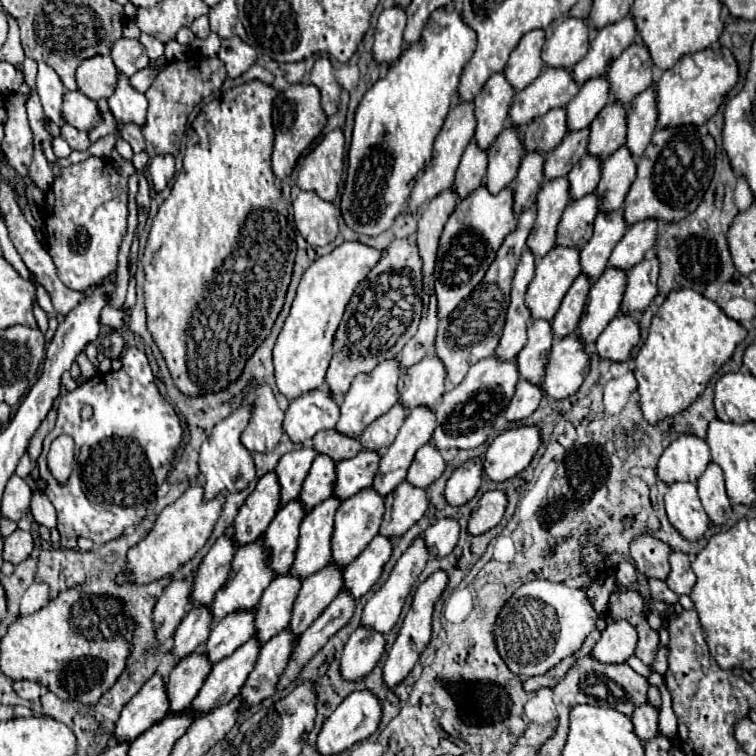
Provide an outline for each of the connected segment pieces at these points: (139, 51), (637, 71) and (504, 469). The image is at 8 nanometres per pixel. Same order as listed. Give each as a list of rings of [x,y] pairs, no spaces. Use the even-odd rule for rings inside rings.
[[[117,39],[113,49],[111,49],[111,59],[115,63],[115,67],[125,73],[127,77],[131,77],[133,73],[137,73],[139,69],[145,69],[149,65],[149,57],[145,47],[137,41],[137,39]]]
[[[641,43],[629,45],[611,65],[609,75],[611,93],[617,101],[629,105],[635,95],[653,83],[653,61]]]
[[[521,425],[503,431],[489,445],[483,465],[491,481],[505,481],[521,473],[535,457],[541,445],[539,425]]]

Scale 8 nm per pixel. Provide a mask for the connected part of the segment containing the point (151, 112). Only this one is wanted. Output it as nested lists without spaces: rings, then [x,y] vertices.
[[[191,55],[185,61],[169,61],[165,65],[165,69],[155,77],[155,81],[145,93],[149,101],[149,109],[147,109],[147,125],[143,125],[141,131],[147,141],[149,157],[155,157],[161,153],[169,153],[169,155],[179,153],[179,145],[185,135],[189,113],[197,103],[201,103],[203,97],[221,89],[221,83],[225,79],[227,79],[227,71],[223,63],[217,59],[217,55],[207,59],[199,59]]]

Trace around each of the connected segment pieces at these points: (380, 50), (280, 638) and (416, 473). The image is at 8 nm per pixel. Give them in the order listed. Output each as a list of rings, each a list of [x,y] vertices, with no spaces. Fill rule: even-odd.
[[[397,5],[383,9],[383,13],[379,15],[373,43],[373,55],[377,63],[393,63],[401,55],[405,21],[407,21],[405,9]]]
[[[285,627],[281,633],[271,637],[261,647],[257,665],[249,673],[241,689],[243,709],[257,705],[275,693],[277,681],[281,679],[281,673],[285,671],[285,665],[289,663],[289,657],[293,655],[295,645],[297,645],[297,635],[293,635],[291,629]]]
[[[425,443],[415,453],[415,459],[413,459],[413,463],[409,467],[409,473],[407,473],[407,481],[425,489],[435,479],[439,479],[443,471],[445,471],[443,453],[433,443]]]

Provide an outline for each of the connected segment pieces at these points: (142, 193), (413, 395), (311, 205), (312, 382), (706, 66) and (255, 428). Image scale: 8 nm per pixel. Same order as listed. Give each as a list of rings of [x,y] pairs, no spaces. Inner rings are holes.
[[[140,173],[138,192],[135,199],[138,206],[142,207],[146,212],[149,211],[151,202],[150,189],[144,173]]]
[[[427,355],[419,363],[405,369],[399,379],[401,403],[409,409],[417,405],[433,407],[445,393],[445,365],[437,355]]]
[[[299,191],[293,199],[295,225],[305,241],[313,247],[323,247],[335,241],[339,233],[335,205],[317,197],[317,193]]]
[[[345,241],[331,253],[315,259],[301,277],[291,313],[273,349],[277,387],[287,399],[295,399],[325,383],[327,365],[333,357],[333,337],[355,287],[377,265],[381,251],[361,241]]]
[[[707,47],[703,51],[697,51],[691,55],[693,61],[701,67],[701,73],[693,79],[683,79],[681,73],[681,63],[675,67],[663,71],[663,75],[657,79],[655,89],[657,89],[657,109],[659,109],[659,127],[673,127],[673,125],[703,125],[707,119],[711,119],[719,105],[723,103],[725,95],[737,85],[739,81],[739,65],[725,47]]]
[[[253,385],[253,389],[247,395],[247,401],[253,403],[253,417],[241,435],[241,443],[250,452],[267,453],[267,451],[273,451],[283,435],[283,427],[281,427],[283,425],[283,411],[277,405],[275,393],[271,391],[269,385]]]

